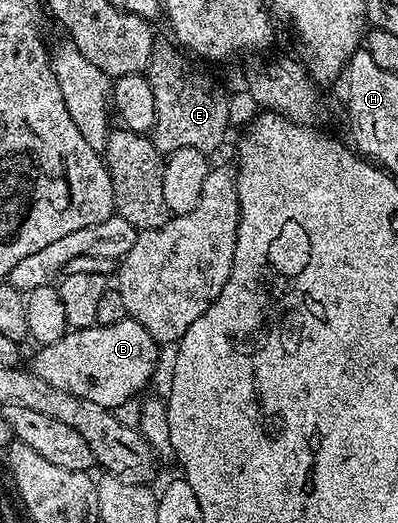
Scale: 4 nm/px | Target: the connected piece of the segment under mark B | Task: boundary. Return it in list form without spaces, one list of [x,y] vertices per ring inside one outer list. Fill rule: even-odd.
[[[128,316],[108,326],[96,324],[84,330],[68,329],[67,335],[61,340],[48,346],[40,345],[38,349],[29,362],[29,368],[41,376],[45,384],[53,384],[53,388],[61,388],[61,392],[73,392],[73,396],[93,400],[93,404],[101,404],[106,410],[114,411],[117,404],[125,404],[125,400],[136,397],[140,393],[138,390],[150,380],[159,362],[161,346],[141,323]]]

